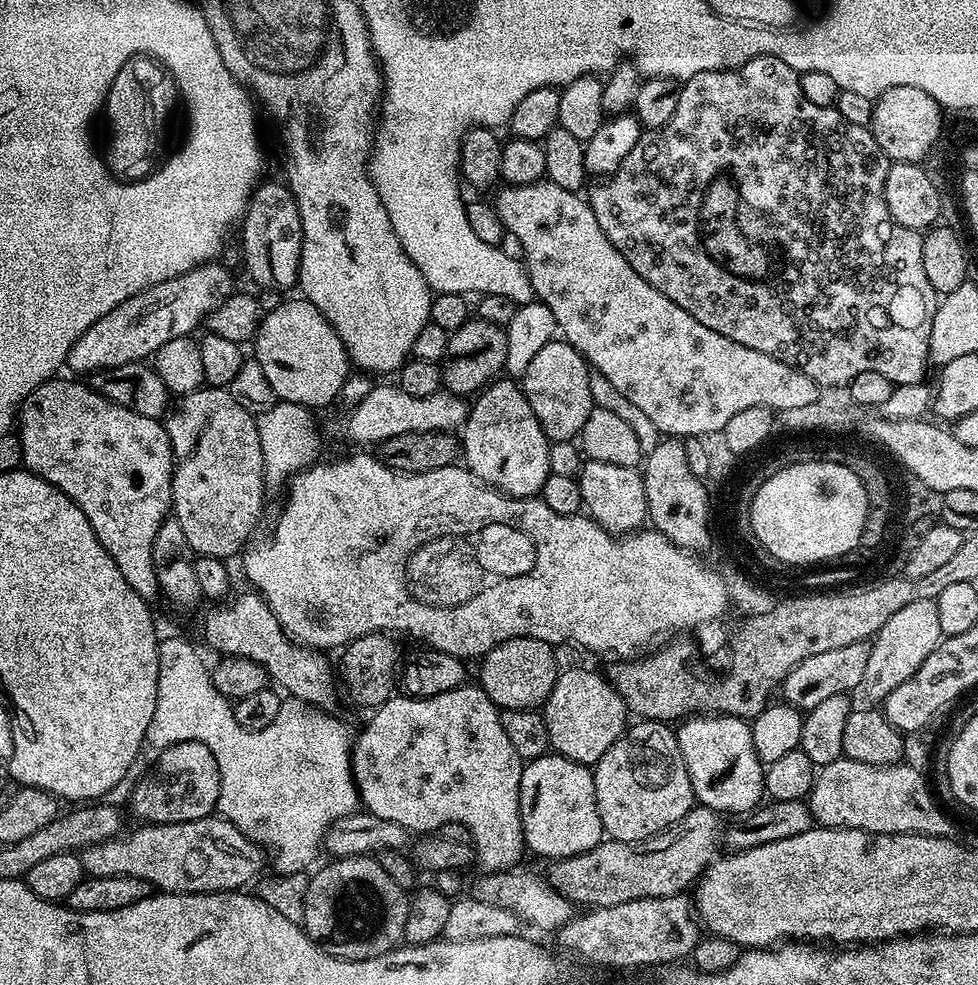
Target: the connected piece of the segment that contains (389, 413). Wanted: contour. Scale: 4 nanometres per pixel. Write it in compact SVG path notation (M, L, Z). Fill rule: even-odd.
M377 383L362 398L362 402L351 405L347 409L348 421L344 428L356 446L379 446L386 438L398 438L398 434L407 432L452 432L459 429L468 419L469 405L463 395L456 395L441 390L424 398L414 398L414 394L406 394L395 383Z

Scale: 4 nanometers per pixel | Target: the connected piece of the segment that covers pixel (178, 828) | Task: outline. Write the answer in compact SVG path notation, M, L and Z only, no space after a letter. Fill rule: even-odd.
M219 814L198 818L194 822L145 823L136 827L140 828L134 829L133 832L125 831L106 842L91 844L89 848L83 849L79 857L85 873L102 878L142 878L162 892L235 892L248 886L264 868L265 853L261 845L254 843L246 834L242 834L242 830L238 830L238 826L234 826Z

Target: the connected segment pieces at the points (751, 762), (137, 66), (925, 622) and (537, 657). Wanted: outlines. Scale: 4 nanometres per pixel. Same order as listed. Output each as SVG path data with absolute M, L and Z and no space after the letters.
M697 714L687 717L675 729L675 734L692 783L692 793L703 807L713 808L721 814L748 814L765 799L765 765L754 750L749 721L738 716Z
M146 55L133 56L122 66L122 70L118 70L118 78L114 78L114 82L108 91L108 99L106 101L106 116L108 112L108 156L106 152L106 163L108 171L113 174L121 174L120 172L129 172L129 177L143 178L157 167L156 164L156 151L164 144L164 131L168 128L168 115L172 112L172 107L178 104L178 89L175 80L172 79L171 72L160 63L159 60Z
M936 601L910 602L910 606L902 606L898 614L894 614L887 620L886 626L882 626L868 649L868 661L866 662L866 674L862 692L865 692L872 702L882 702L894 690L894 686L900 686L930 658L930 654L940 645L944 636L942 626L938 626L938 606Z
M519 636L510 638L494 646L479 661L479 687L495 702L497 708L535 708L539 709L547 700L558 675L556 668L557 649L538 638Z

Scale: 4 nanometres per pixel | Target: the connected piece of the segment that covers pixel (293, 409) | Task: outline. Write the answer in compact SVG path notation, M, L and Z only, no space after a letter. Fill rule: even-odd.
M277 402L273 408L256 416L258 434L262 442L264 459L264 482L269 489L283 489L297 472L317 463L320 438L316 434L313 413L300 404Z

